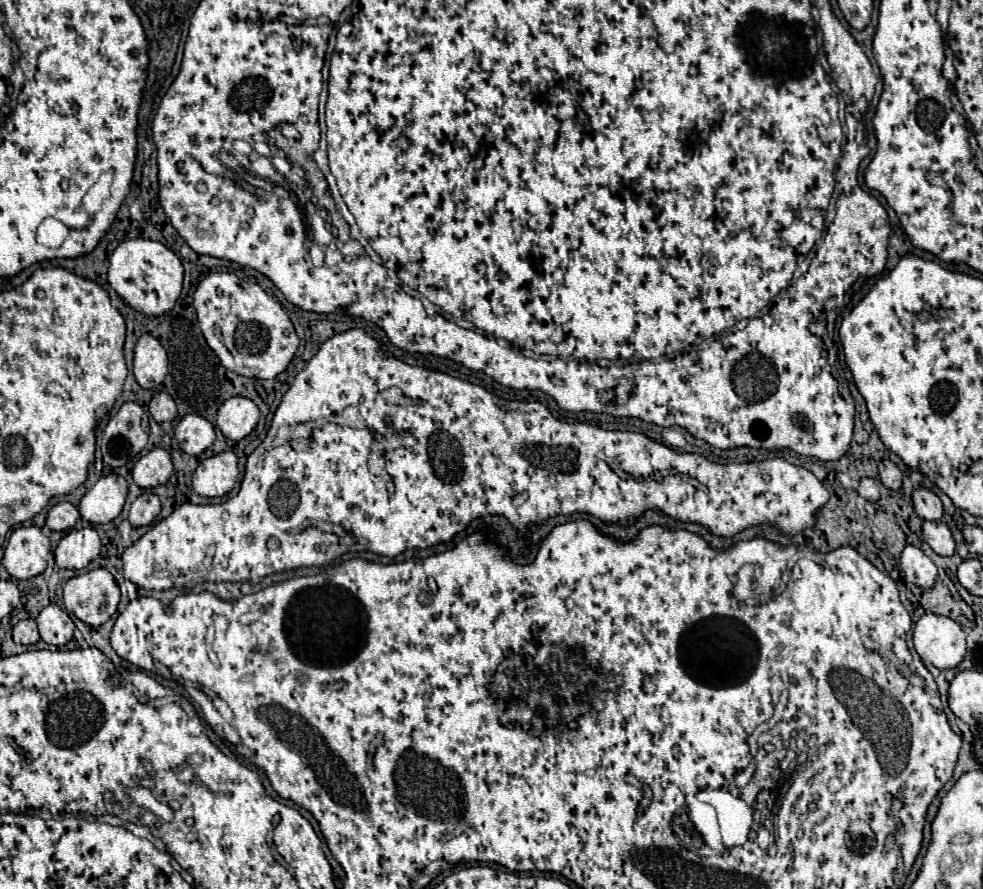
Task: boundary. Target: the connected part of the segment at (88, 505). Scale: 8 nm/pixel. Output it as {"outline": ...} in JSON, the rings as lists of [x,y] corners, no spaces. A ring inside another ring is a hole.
{"outline":[[[117,473],[103,475],[81,499],[79,513],[89,523],[109,523],[113,521],[127,497],[127,481]]]}

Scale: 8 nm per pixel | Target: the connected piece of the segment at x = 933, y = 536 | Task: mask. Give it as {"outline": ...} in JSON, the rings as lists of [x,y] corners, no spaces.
{"outline":[[[923,521],[921,531],[923,531],[923,539],[929,543],[929,547],[935,553],[939,553],[939,555],[953,555],[955,553],[953,535],[943,521]]]}

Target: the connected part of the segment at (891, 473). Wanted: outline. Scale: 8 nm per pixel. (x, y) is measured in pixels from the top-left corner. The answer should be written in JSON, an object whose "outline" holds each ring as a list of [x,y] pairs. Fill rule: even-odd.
{"outline":[[[883,459],[879,463],[879,477],[881,477],[881,483],[889,489],[899,489],[901,487],[901,471],[899,467],[891,461],[891,459]]]}

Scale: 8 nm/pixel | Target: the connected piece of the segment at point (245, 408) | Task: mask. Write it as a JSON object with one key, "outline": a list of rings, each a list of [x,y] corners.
{"outline":[[[229,397],[217,411],[217,425],[231,441],[247,437],[259,421],[257,405],[247,397]]]}

